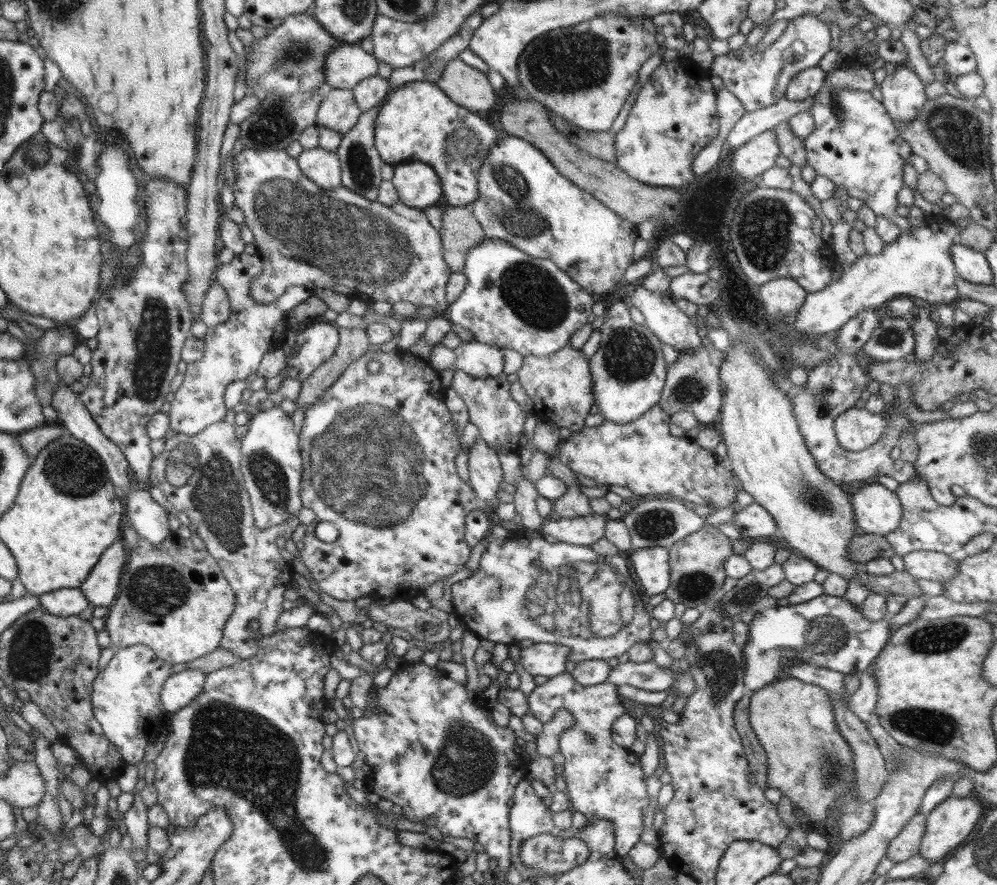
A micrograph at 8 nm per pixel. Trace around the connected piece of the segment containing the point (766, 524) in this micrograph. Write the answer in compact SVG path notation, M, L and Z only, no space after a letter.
M756 501L738 512L732 524L742 537L750 537L752 540L769 538L778 533L774 518Z

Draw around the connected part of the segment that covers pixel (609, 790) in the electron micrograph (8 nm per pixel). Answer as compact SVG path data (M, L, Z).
M564 671L536 686L527 702L528 712L543 723L552 720L556 709L565 708L574 715L575 723L559 738L559 752L565 758L561 774L566 781L571 810L584 814L589 823L601 818L609 820L615 828L614 850L625 858L640 841L644 829L644 810L650 802L646 788L647 776L642 771L640 756L616 744L612 738L614 720L624 714L617 686L607 681L584 686Z

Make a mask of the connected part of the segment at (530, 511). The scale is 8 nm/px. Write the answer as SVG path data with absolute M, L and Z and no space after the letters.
M522 476L522 478L515 484L516 490L514 492L514 506L516 507L516 514L520 516L522 522L521 527L540 531L544 520L538 513L536 507L536 498L539 492L531 480Z

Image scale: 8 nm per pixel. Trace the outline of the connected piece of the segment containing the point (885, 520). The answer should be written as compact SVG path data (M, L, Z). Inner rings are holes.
M870 483L850 498L860 533L886 536L898 529L903 509L895 491Z

